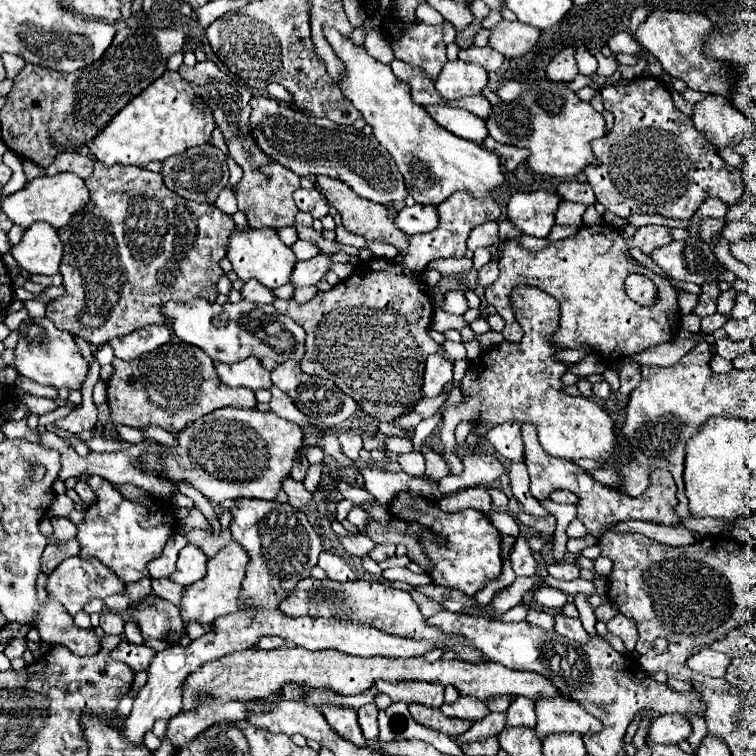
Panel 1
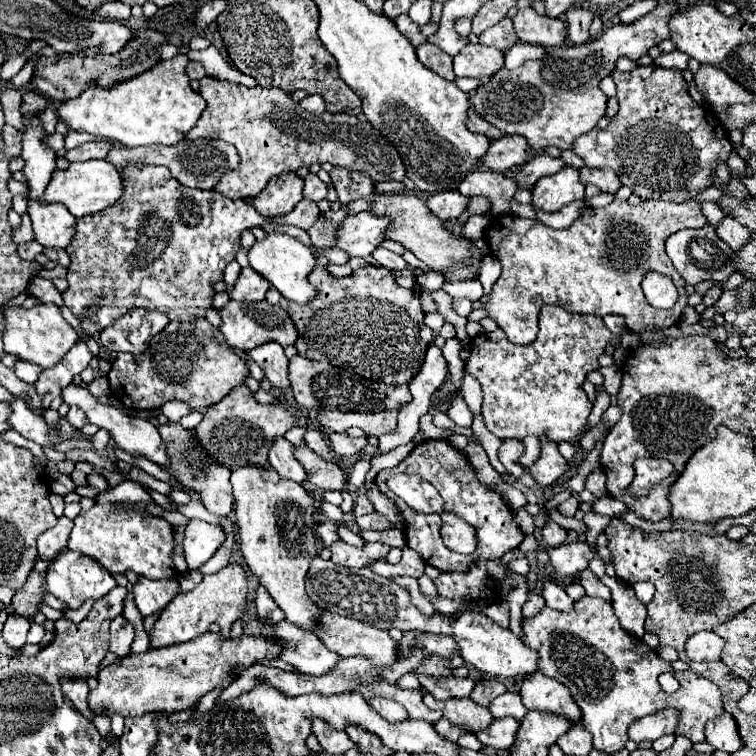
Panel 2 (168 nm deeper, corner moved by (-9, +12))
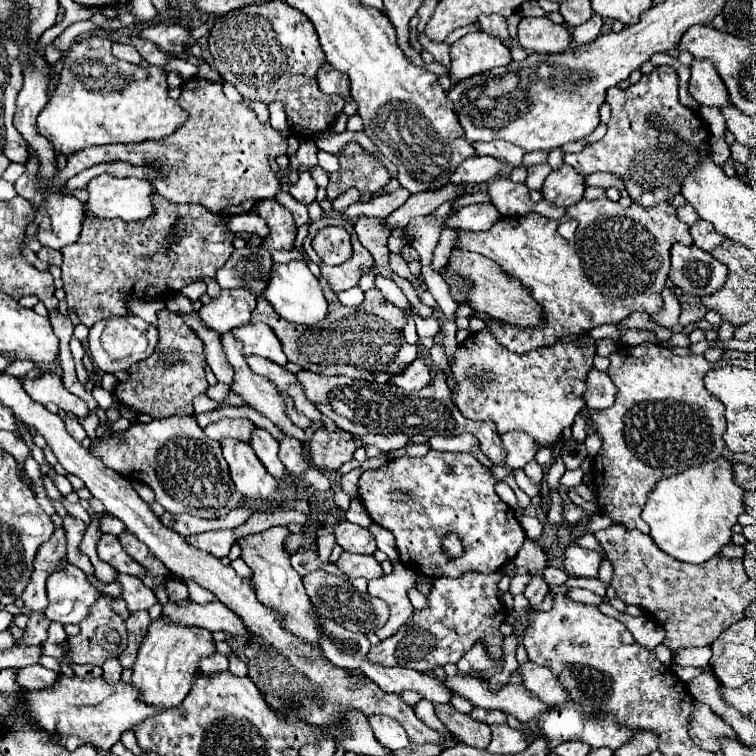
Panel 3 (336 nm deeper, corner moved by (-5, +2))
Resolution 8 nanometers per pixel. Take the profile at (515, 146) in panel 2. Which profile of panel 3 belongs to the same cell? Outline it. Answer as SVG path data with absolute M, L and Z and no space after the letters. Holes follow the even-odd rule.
M491 156L467 158L467 162L463 162L463 166L459 166L459 170L455 170L449 180L453 184L483 184L495 178L499 174L499 168L501 162Z

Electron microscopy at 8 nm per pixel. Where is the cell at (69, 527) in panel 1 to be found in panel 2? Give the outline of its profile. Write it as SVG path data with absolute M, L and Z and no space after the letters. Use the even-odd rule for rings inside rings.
M61 516L53 528L49 528L47 532L43 532L37 538L39 556L45 558L45 560L49 560L49 558L65 552L67 550L67 540L69 540L71 528L73 528L73 520Z

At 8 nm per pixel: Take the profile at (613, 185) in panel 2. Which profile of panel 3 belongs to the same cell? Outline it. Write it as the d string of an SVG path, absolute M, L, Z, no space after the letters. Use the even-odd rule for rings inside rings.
M595 172L595 174L589 174L585 178L585 184L587 186L599 186L599 188L611 188L611 186L615 186L621 192L625 190L623 180L619 176L615 176L615 174L611 174L611 172Z

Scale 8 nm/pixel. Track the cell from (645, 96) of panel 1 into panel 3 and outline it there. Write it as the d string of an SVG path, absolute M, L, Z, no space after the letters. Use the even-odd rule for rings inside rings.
M657 66L651 74L643 74L641 80L627 90L619 90L617 86L609 88L607 104L611 106L611 120L607 124L607 134L597 144L583 148L579 154L565 154L565 164L573 166L583 176L601 170L617 174L625 182L631 200L641 206L657 206L679 194L681 182L687 176L687 166L679 154L659 142L659 132L647 126L647 116L659 114L663 124L667 124L683 142L687 140L691 146L703 148L709 142L711 132L697 112L679 102L677 82L679 78L675 68Z

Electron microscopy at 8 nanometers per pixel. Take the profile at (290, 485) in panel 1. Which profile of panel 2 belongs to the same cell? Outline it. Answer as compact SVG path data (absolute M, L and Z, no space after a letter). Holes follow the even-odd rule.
M275 438L269 450L269 462L279 476L303 484L307 480L307 474L305 474L305 468L295 460L293 452L295 452L295 446L289 440Z

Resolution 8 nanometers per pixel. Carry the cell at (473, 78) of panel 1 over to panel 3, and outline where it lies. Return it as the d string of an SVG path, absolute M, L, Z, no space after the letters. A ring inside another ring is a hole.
M471 32L449 46L451 50L451 80L459 82L473 74L487 72L511 62L509 48L485 32Z

